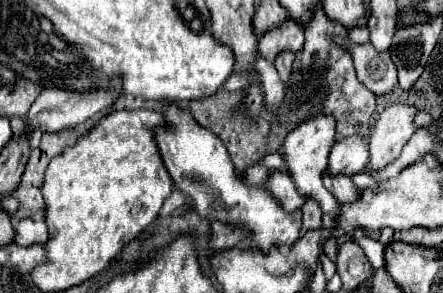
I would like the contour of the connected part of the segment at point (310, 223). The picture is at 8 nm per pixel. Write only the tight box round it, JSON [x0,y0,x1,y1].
[300,197,322,235]

